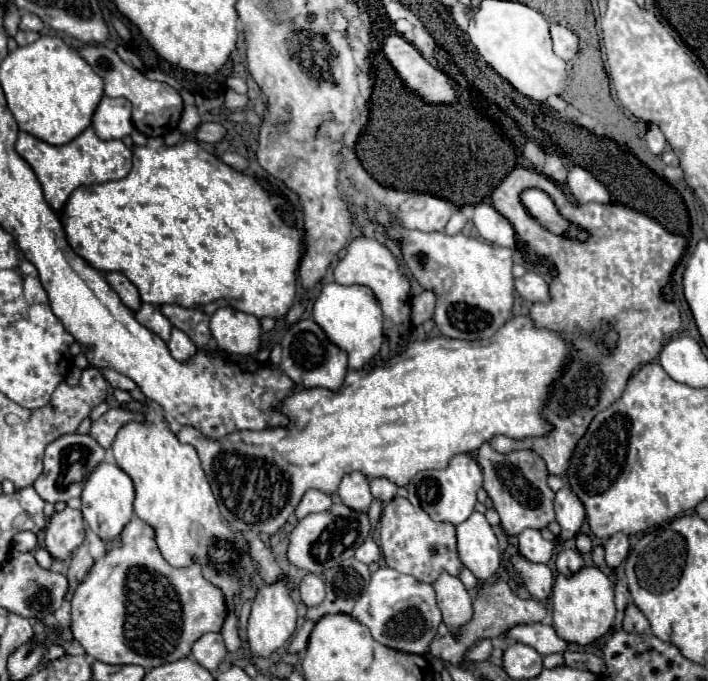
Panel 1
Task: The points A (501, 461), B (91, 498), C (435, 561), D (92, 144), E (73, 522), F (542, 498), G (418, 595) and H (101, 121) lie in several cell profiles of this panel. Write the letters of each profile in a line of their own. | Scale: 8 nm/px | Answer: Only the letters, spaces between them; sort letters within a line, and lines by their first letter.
A F
B
C
D
E
G
H

